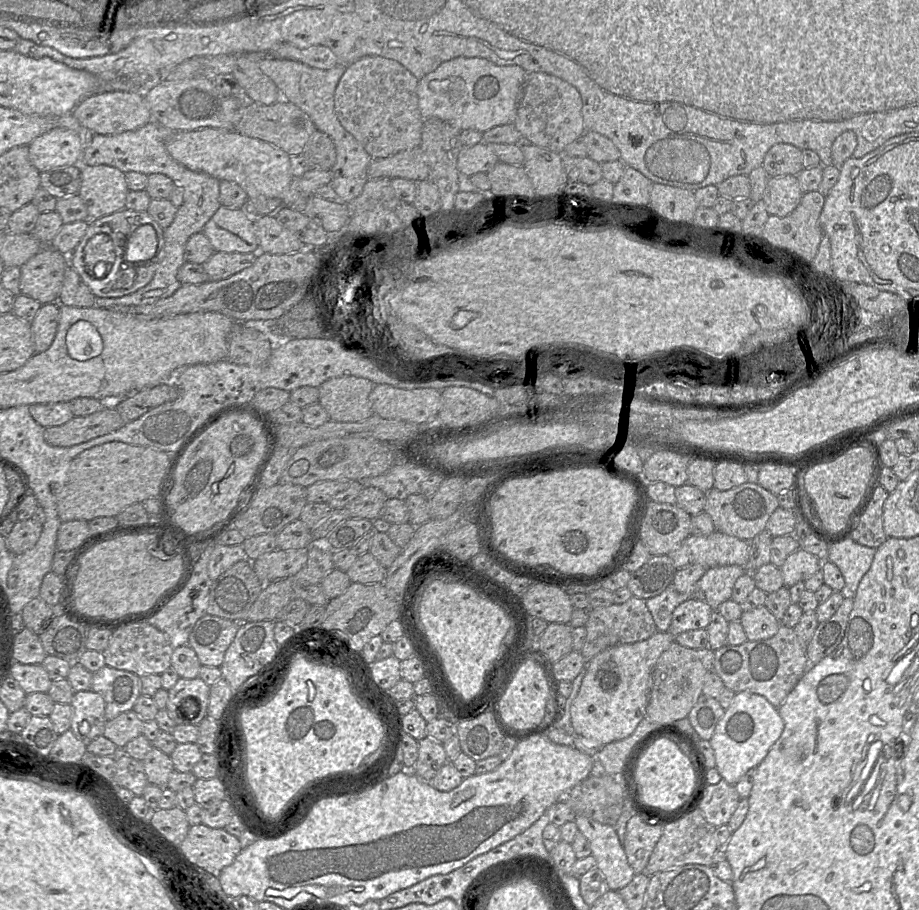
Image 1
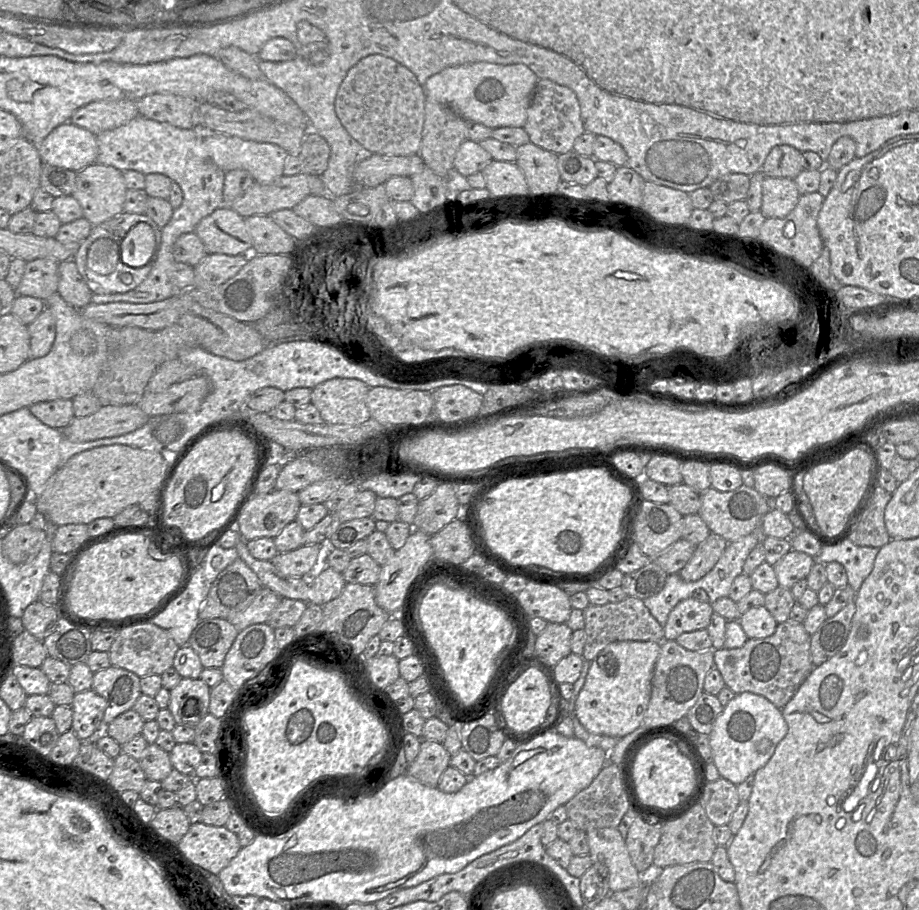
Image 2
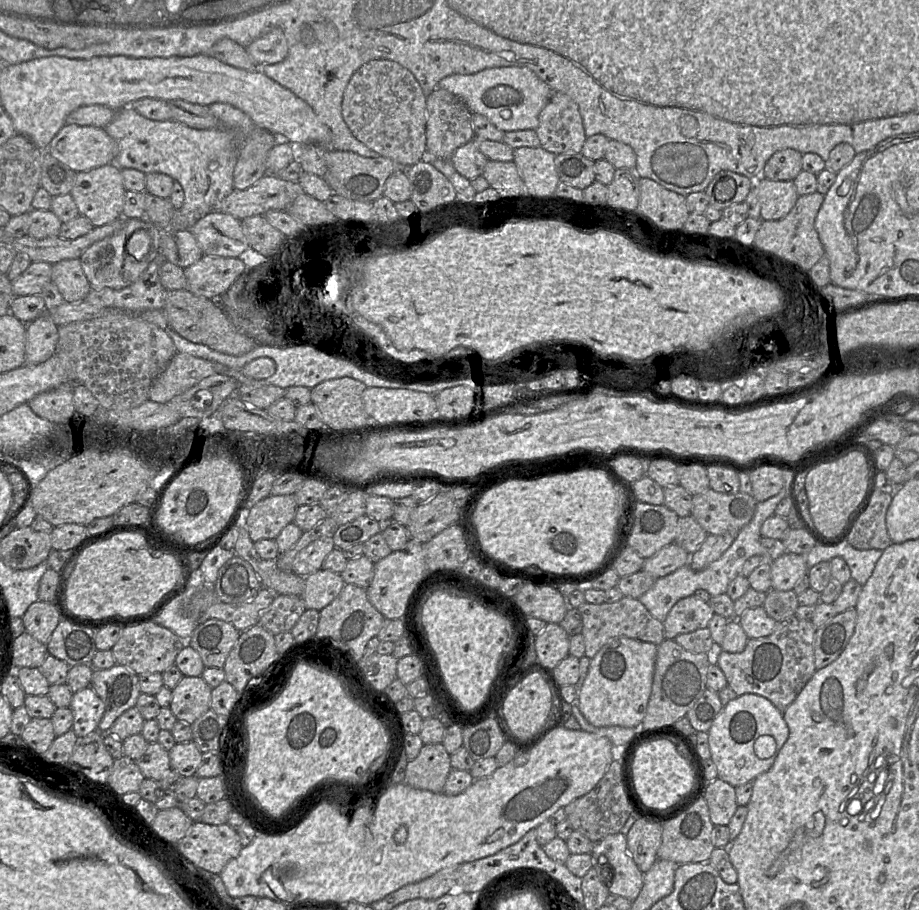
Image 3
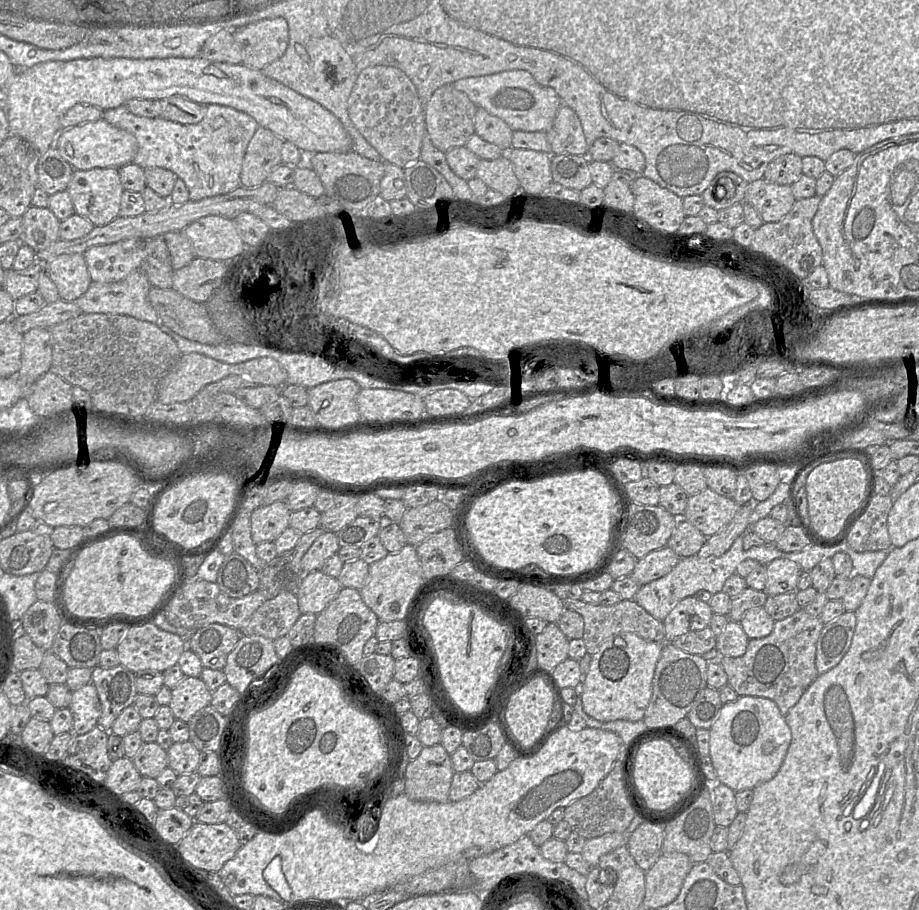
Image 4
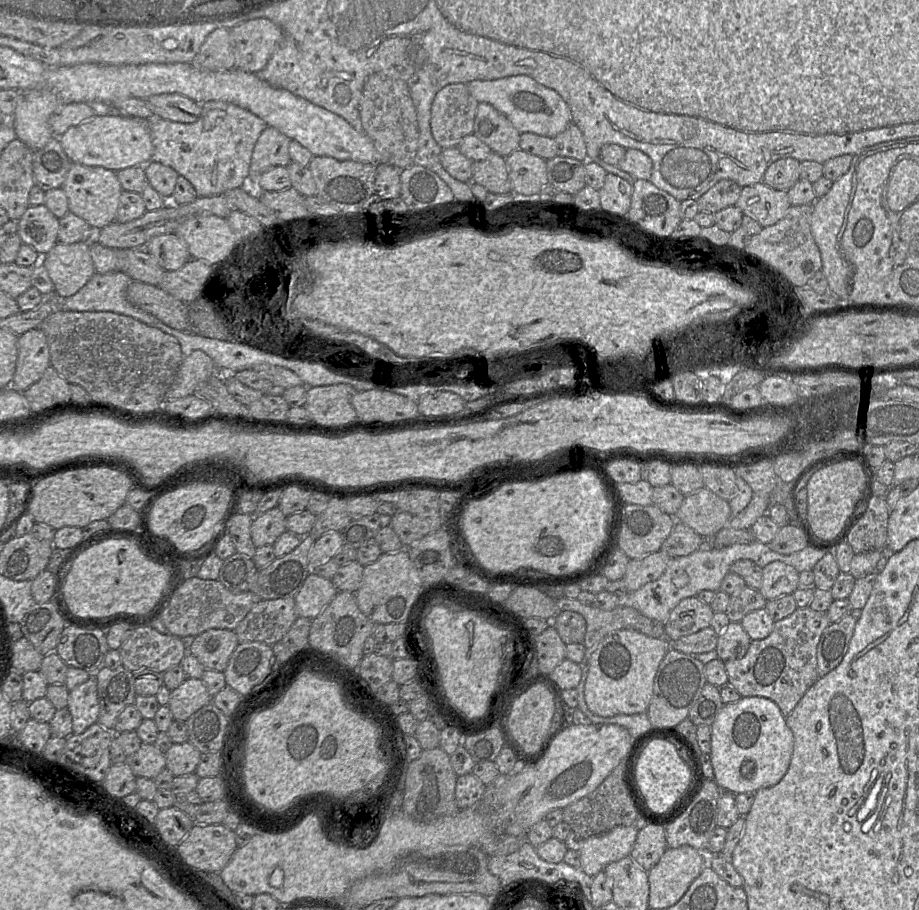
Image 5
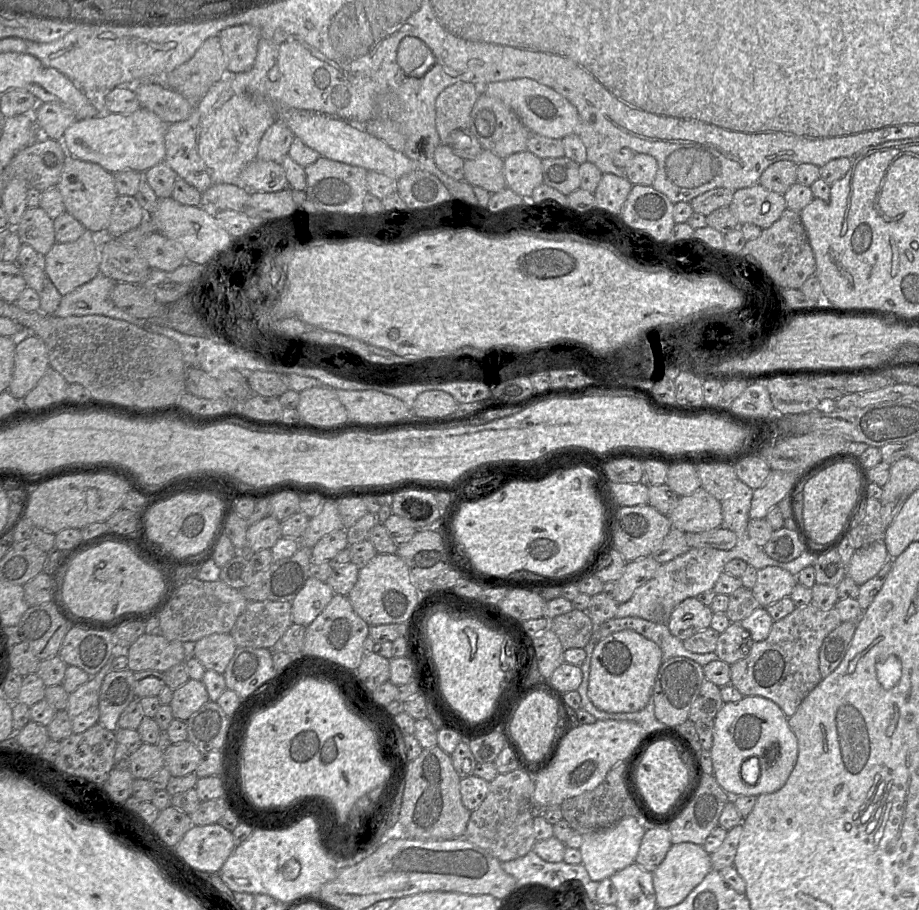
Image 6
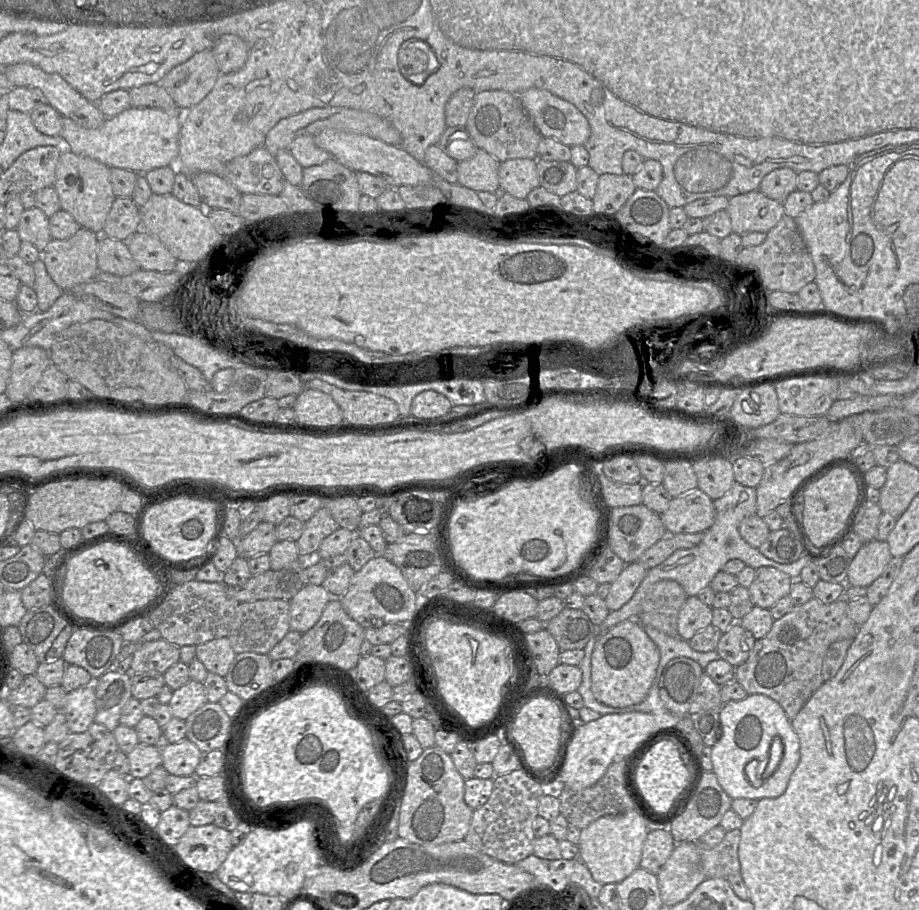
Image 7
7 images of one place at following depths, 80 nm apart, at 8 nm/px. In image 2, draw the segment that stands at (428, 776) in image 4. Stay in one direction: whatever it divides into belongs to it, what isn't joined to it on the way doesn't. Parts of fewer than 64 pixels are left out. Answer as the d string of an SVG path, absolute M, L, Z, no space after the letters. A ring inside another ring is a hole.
M422 740L416 759L408 765L407 774L432 788L437 788L441 775L450 766L451 755L443 743Z

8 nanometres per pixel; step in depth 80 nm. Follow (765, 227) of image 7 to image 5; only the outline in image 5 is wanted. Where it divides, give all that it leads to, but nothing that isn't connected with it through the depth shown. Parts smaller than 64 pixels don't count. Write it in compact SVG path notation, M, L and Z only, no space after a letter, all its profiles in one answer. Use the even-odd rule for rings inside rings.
M764 182L742 187L735 205L764 228L782 219L791 204L786 190L777 190Z

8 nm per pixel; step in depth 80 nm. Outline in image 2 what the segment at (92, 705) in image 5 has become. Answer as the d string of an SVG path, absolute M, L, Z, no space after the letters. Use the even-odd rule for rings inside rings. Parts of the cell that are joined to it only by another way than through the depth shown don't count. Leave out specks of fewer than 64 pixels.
M89 689L75 693L71 707L71 729L81 741L93 741L103 730L106 700Z

